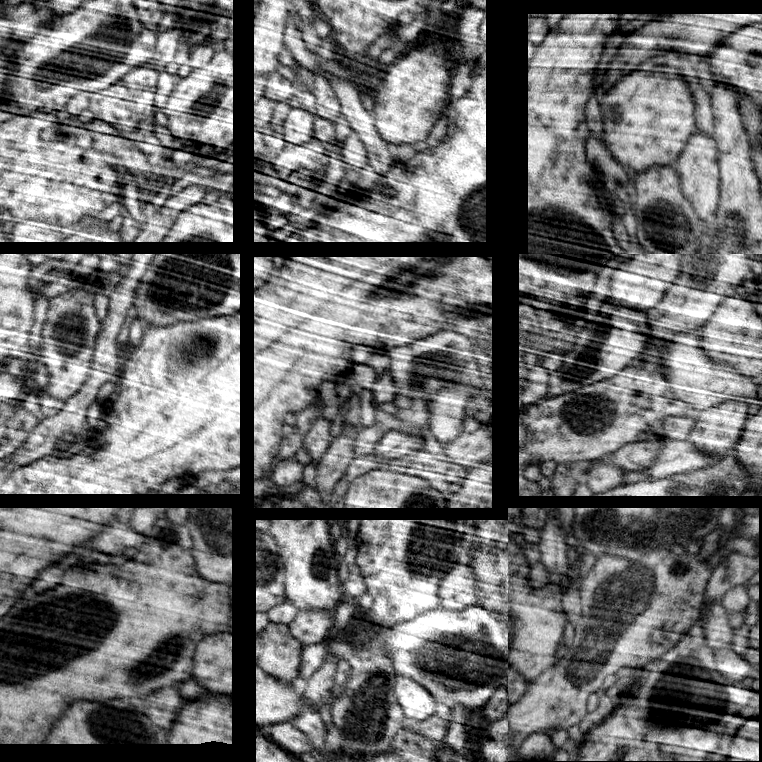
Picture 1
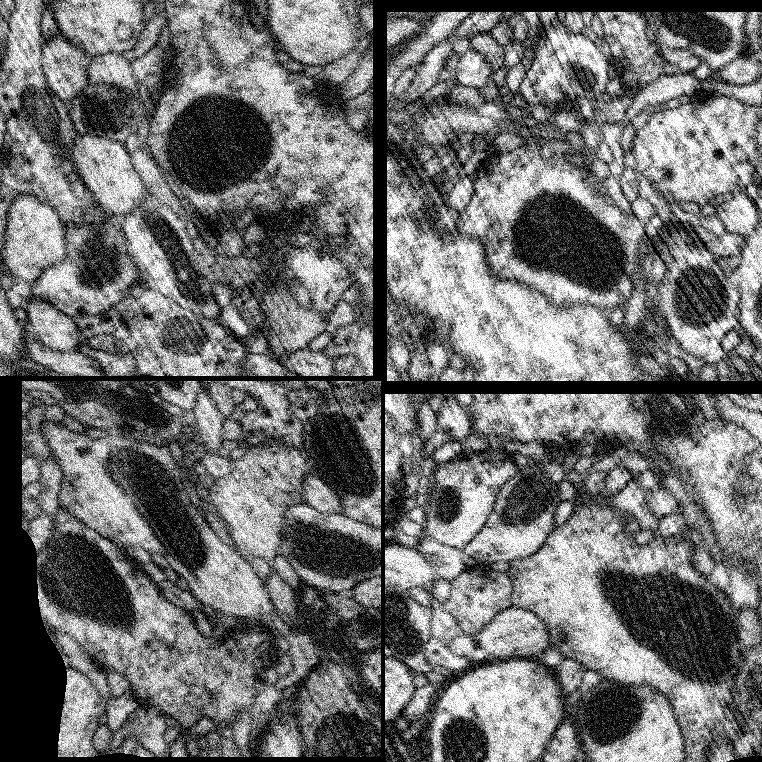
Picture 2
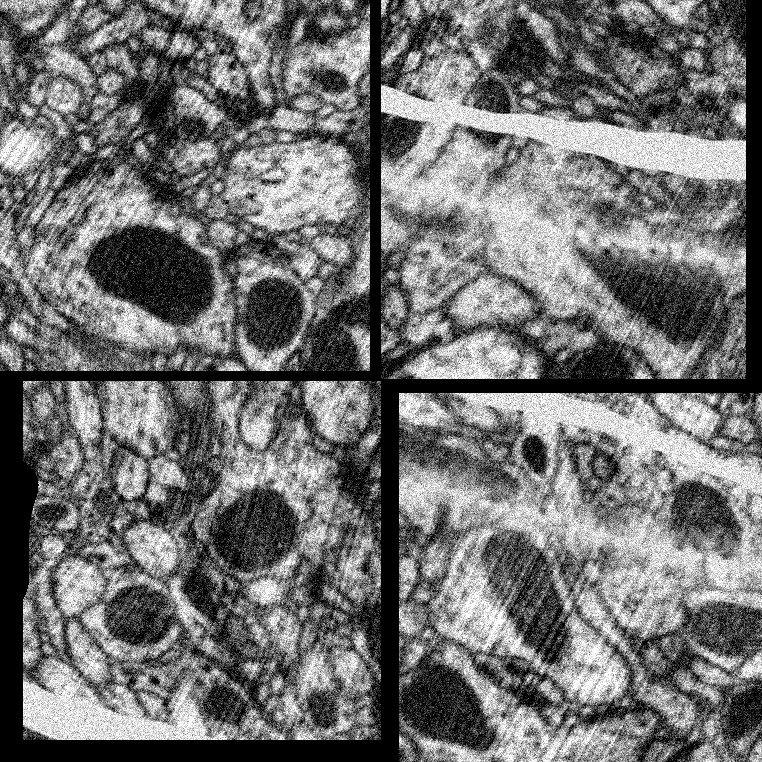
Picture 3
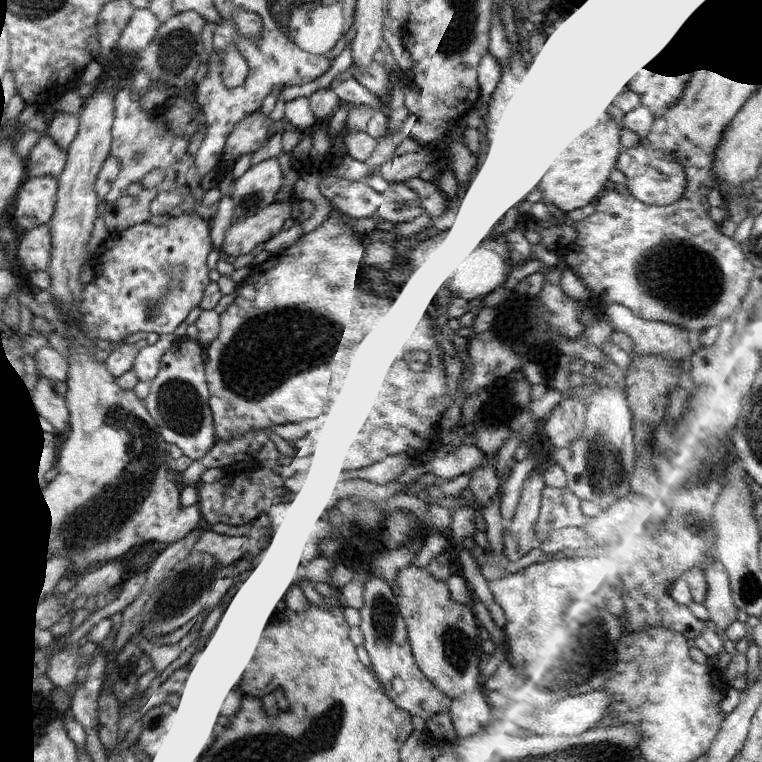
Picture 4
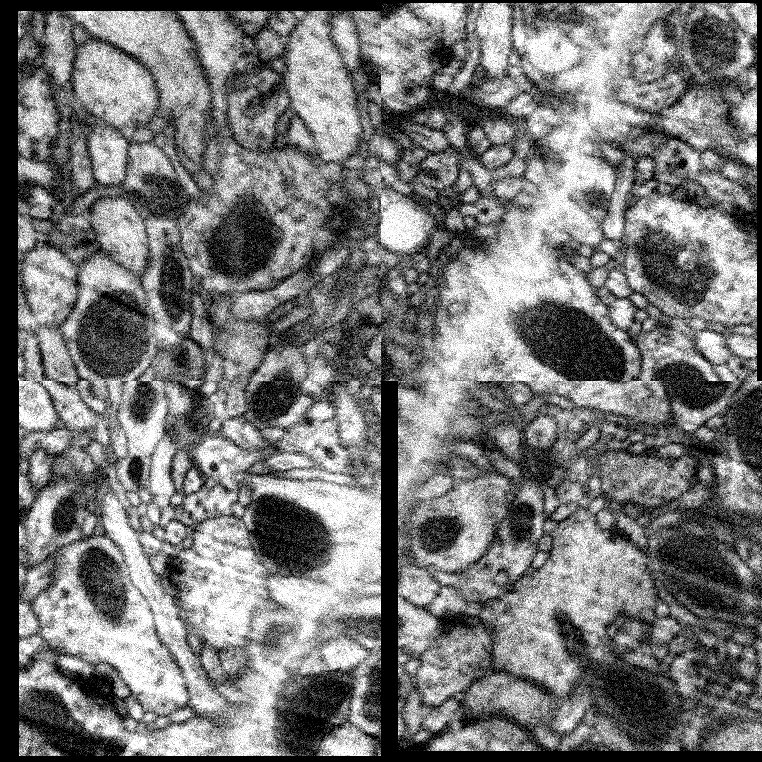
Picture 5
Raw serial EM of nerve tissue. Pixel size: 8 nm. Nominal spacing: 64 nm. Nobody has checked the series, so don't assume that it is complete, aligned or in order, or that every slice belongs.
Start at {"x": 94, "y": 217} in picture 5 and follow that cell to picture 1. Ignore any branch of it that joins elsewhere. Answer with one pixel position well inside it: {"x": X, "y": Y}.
{"x": 645, "y": 279}

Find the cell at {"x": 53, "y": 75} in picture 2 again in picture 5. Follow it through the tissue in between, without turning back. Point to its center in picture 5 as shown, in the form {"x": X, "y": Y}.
{"x": 108, "y": 149}

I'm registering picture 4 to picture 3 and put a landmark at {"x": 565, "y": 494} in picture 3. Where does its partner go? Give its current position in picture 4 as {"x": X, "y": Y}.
{"x": 726, "y": 622}

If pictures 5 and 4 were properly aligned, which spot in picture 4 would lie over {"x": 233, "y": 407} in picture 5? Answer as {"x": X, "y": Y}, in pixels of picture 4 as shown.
{"x": 644, "y": 481}

